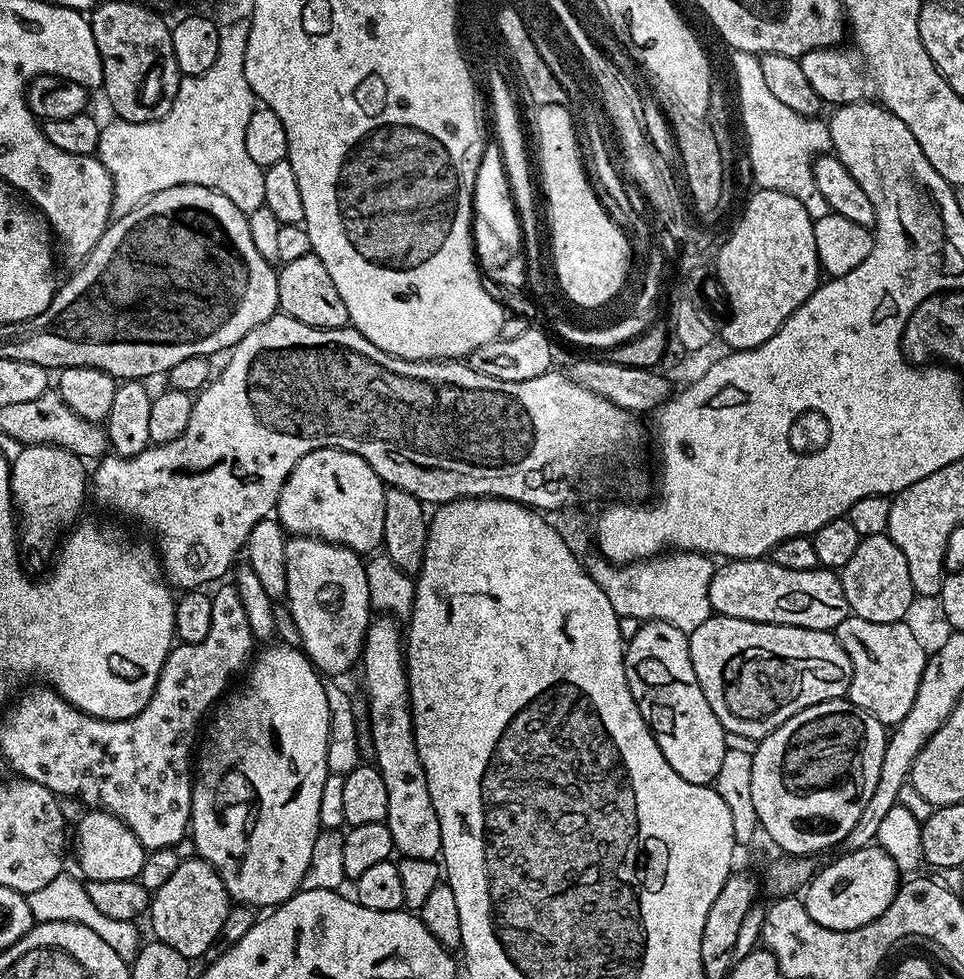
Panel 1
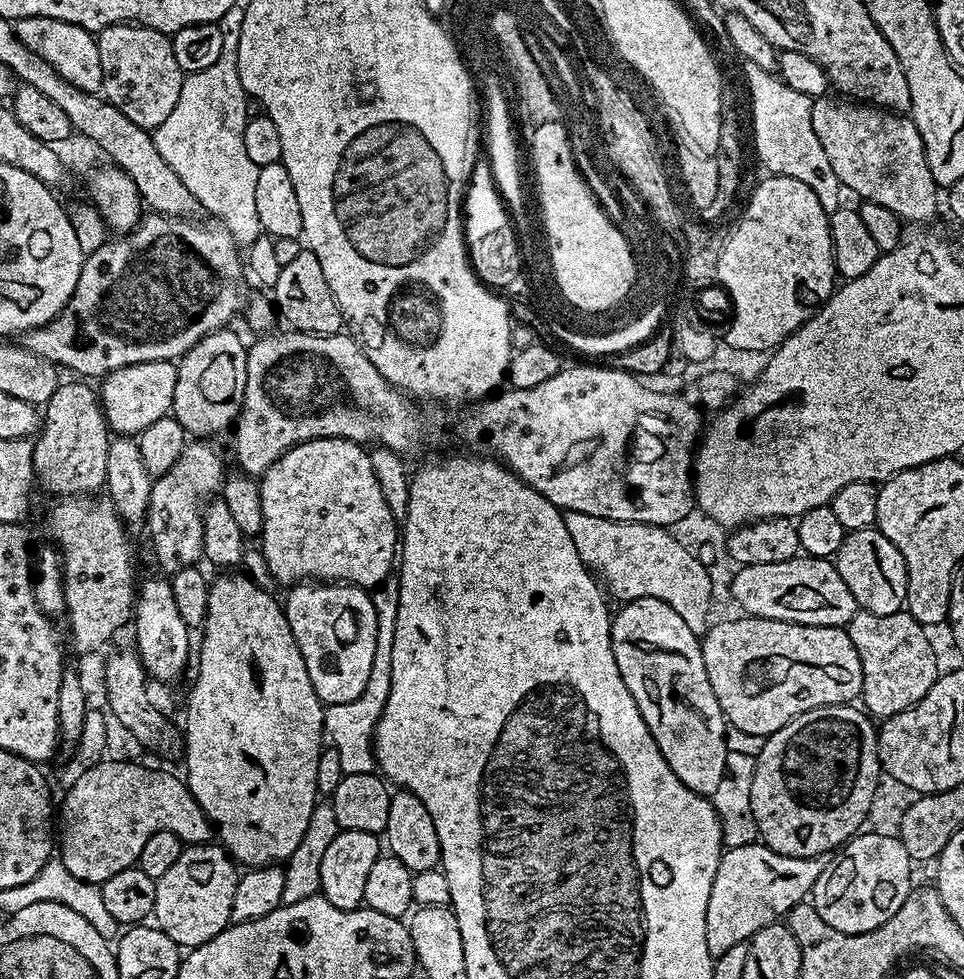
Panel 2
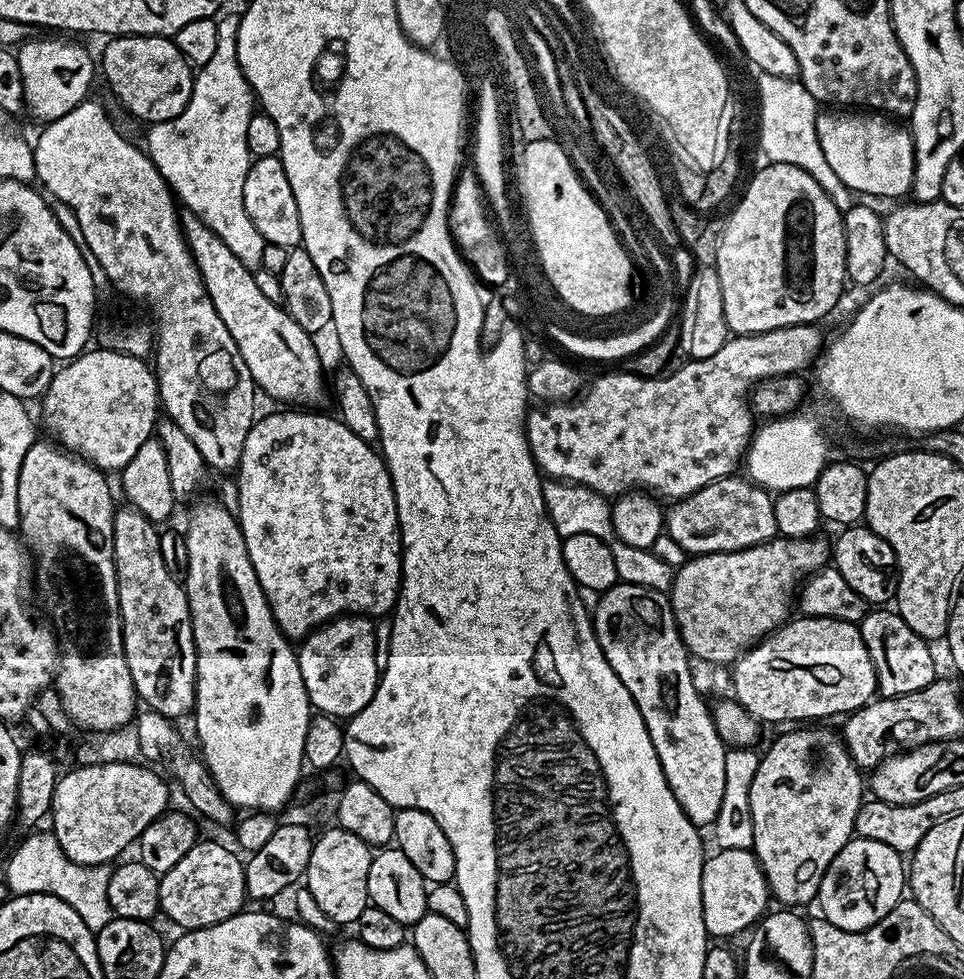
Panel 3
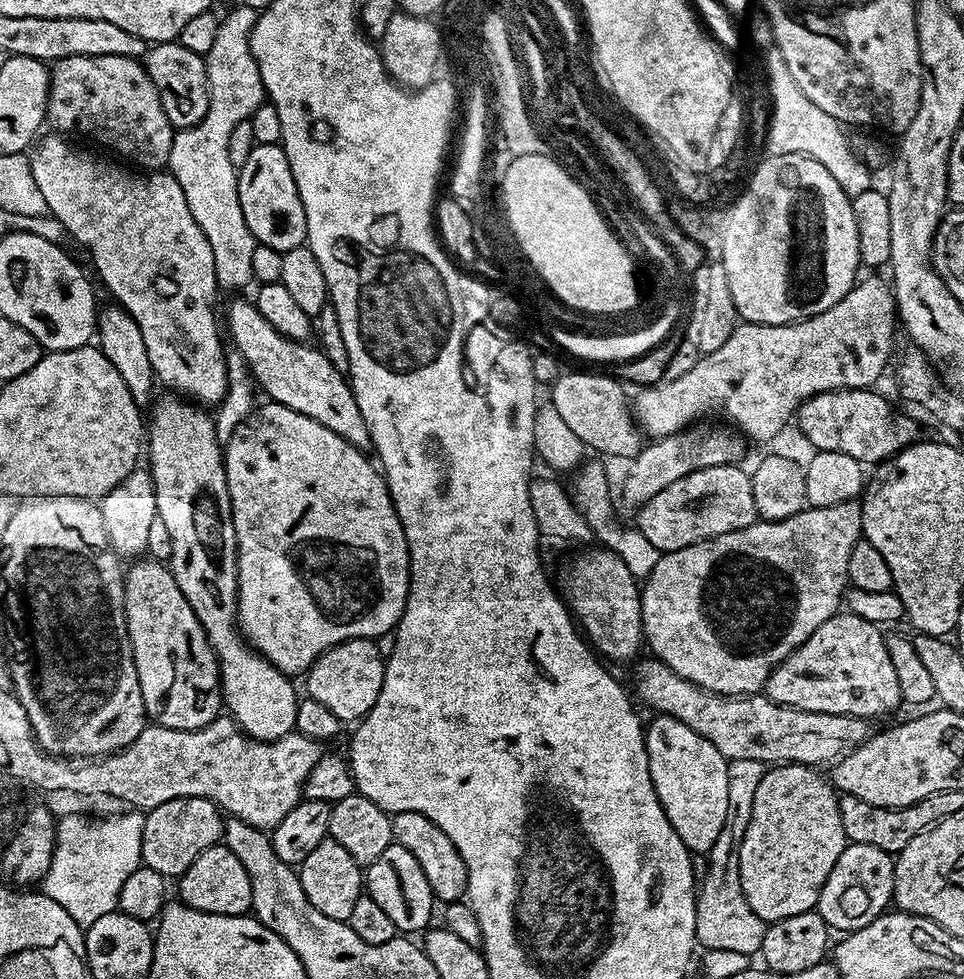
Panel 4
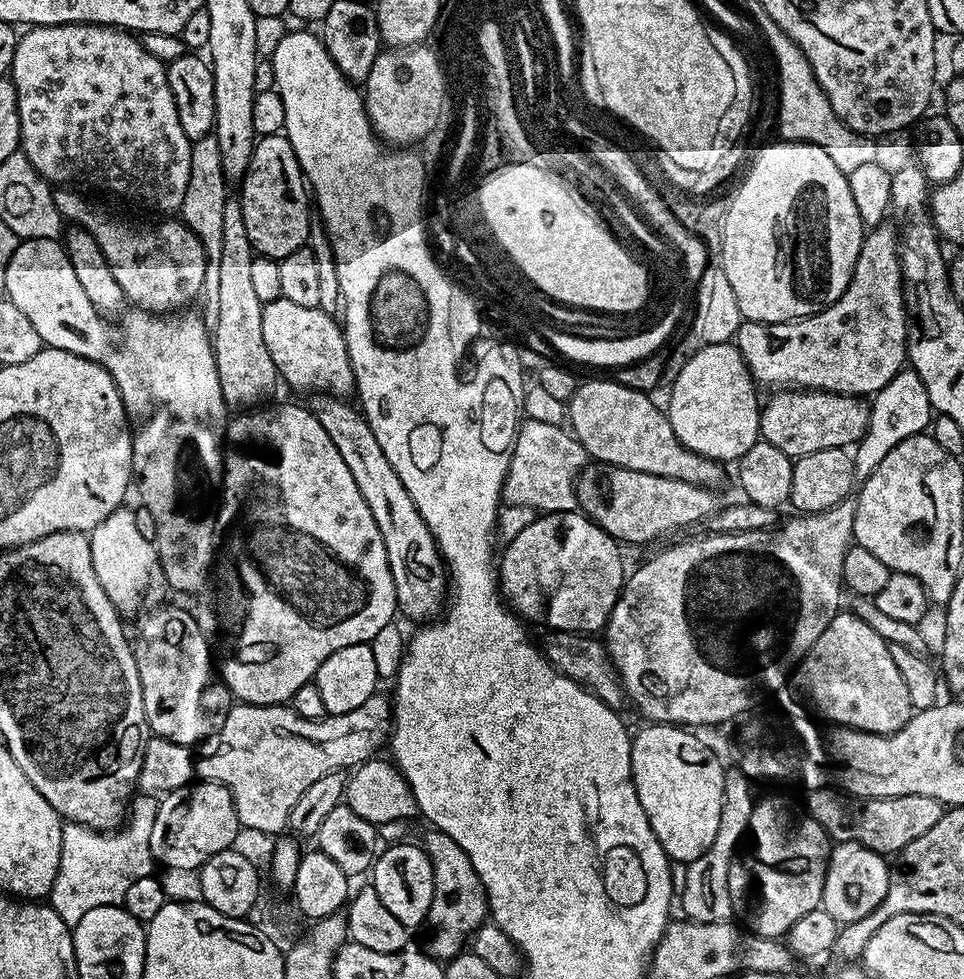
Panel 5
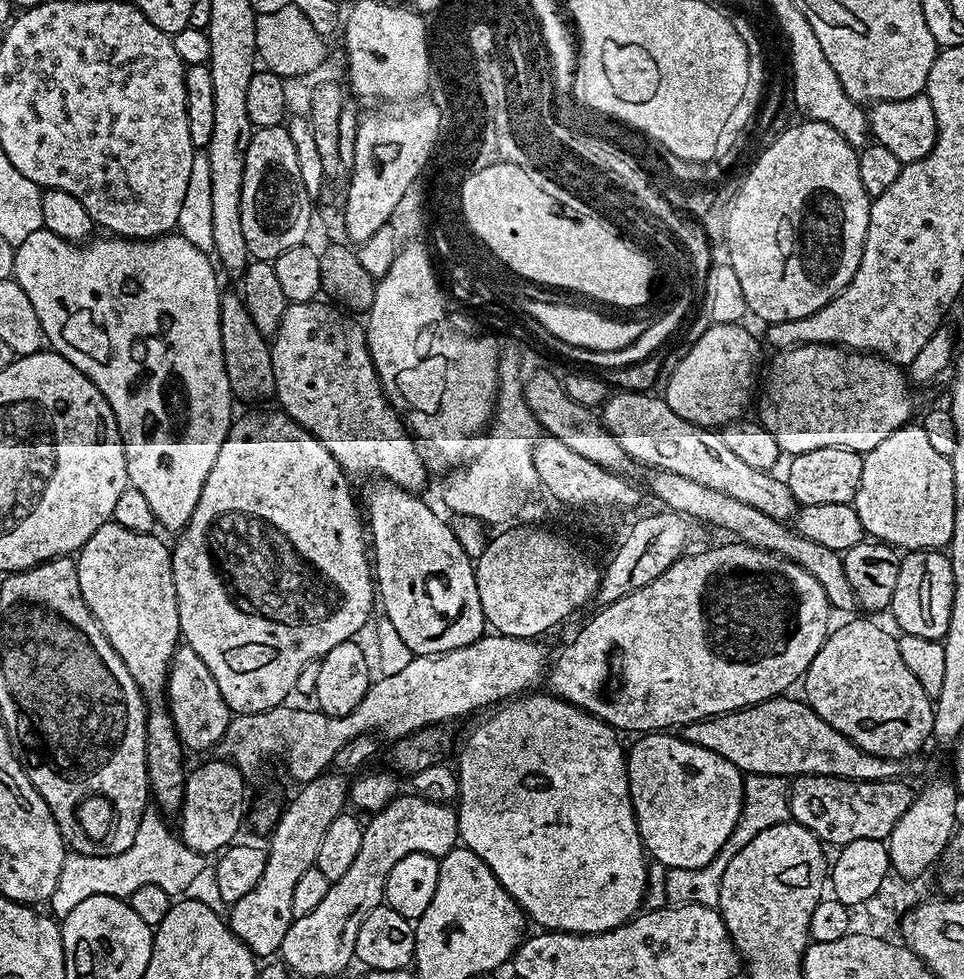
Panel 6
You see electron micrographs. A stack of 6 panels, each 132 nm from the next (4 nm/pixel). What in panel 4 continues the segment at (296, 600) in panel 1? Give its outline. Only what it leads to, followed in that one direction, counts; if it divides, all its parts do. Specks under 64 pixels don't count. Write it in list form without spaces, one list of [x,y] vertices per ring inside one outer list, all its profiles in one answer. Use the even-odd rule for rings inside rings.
[[[375,639],[347,640],[326,650],[312,663],[306,673],[307,695],[313,696],[322,706],[330,709],[340,721],[359,722],[378,702],[378,694],[384,681],[385,657],[380,656]]]

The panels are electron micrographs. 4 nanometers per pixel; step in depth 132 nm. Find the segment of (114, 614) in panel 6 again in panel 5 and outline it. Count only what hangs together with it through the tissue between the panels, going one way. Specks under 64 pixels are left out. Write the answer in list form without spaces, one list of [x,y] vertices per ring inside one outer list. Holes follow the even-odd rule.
[[[121,506],[114,510],[98,526],[92,529],[88,536],[90,542],[90,558],[94,562],[94,572],[98,574],[98,582],[114,602],[116,611],[121,617],[133,618],[147,613],[149,610],[159,608],[165,603],[170,589],[168,579],[164,577],[162,562],[156,552],[155,543],[147,540],[138,531],[134,522],[134,511],[131,507]]]

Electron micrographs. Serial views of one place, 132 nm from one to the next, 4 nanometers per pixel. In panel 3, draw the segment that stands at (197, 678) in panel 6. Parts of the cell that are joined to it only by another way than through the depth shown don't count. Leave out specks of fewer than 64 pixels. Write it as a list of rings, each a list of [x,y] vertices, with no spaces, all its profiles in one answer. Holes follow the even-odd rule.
[[[131,506],[117,507],[114,522],[114,566],[118,582],[120,621],[124,627],[124,653],[130,666],[130,678],[136,687],[136,695],[144,700],[151,711],[169,718],[184,716],[193,711],[196,702],[196,647],[192,633],[192,615],[188,596],[179,579],[172,577],[164,552],[160,549],[160,532],[150,518]]]

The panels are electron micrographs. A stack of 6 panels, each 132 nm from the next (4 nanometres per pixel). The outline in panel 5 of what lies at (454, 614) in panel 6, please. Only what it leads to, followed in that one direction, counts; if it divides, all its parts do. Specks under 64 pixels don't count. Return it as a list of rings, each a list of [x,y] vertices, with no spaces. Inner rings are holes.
[[[316,394],[311,400],[310,410],[316,415],[318,422],[322,422],[322,430],[330,434],[330,442],[338,446],[342,462],[346,462],[350,474],[354,474],[354,482],[358,482],[358,490],[362,490],[362,498],[366,498],[366,504],[370,506],[374,520],[382,530],[382,542],[386,542],[386,558],[390,562],[390,574],[394,578],[397,609],[401,613],[405,612],[412,620],[420,620],[416,622],[431,621],[445,607],[446,593],[450,588],[448,569],[444,557],[440,555],[440,547],[436,545],[434,534],[426,526],[422,514],[418,514],[406,486],[402,486],[402,478],[394,474],[394,466],[390,466],[386,454],[382,454],[382,446],[378,446],[378,438],[374,438],[374,430],[370,430],[368,419],[361,413],[359,407],[355,403],[347,404],[349,402],[347,399],[331,394]]]

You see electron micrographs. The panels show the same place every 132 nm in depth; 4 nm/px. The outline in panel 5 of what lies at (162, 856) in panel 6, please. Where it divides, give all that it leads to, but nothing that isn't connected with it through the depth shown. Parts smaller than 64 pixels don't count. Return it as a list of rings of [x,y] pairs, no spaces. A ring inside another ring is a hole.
[[[136,794],[130,801],[126,823],[110,832],[97,832],[85,824],[64,824],[58,874],[50,893],[50,907],[70,926],[82,922],[82,914],[98,906],[119,905],[127,888],[138,878],[153,875],[150,829],[158,818],[158,800],[152,794]]]

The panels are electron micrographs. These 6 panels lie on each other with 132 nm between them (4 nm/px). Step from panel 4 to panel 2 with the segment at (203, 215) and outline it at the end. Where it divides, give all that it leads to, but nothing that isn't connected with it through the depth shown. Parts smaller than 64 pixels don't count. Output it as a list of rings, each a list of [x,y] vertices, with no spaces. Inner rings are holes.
[[[237,6],[226,10],[226,14],[218,21],[222,30],[222,54],[218,54],[218,62],[214,66],[206,66],[206,70],[189,72],[182,82],[182,90],[178,94],[178,106],[170,110],[170,118],[162,122],[152,132],[152,141],[158,146],[158,154],[170,162],[174,174],[186,182],[186,190],[198,198],[201,209],[209,217],[220,221],[230,230],[236,239],[237,245],[247,246],[252,244],[260,235],[262,229],[258,222],[257,199],[255,197],[258,187],[258,174],[260,167],[250,162],[246,154],[246,146],[242,142],[242,134],[246,130],[246,122],[250,118],[248,104],[250,97],[245,92],[242,82],[238,78],[238,38],[242,30],[243,7]]]

